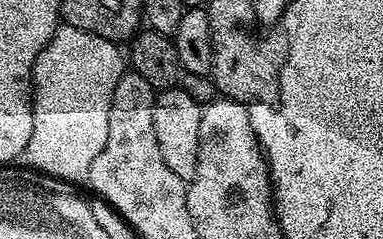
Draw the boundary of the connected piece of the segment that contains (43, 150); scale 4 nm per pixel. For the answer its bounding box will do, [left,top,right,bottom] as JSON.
[24,23,124,182]

